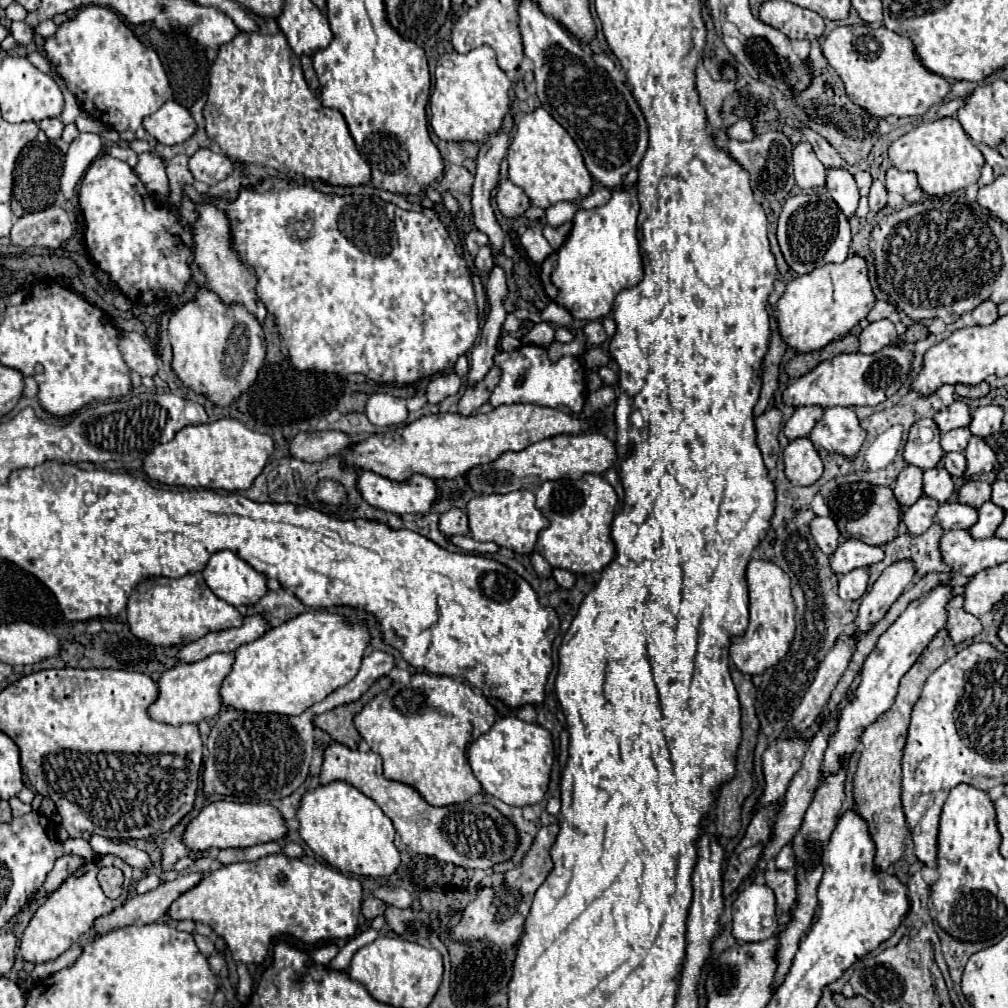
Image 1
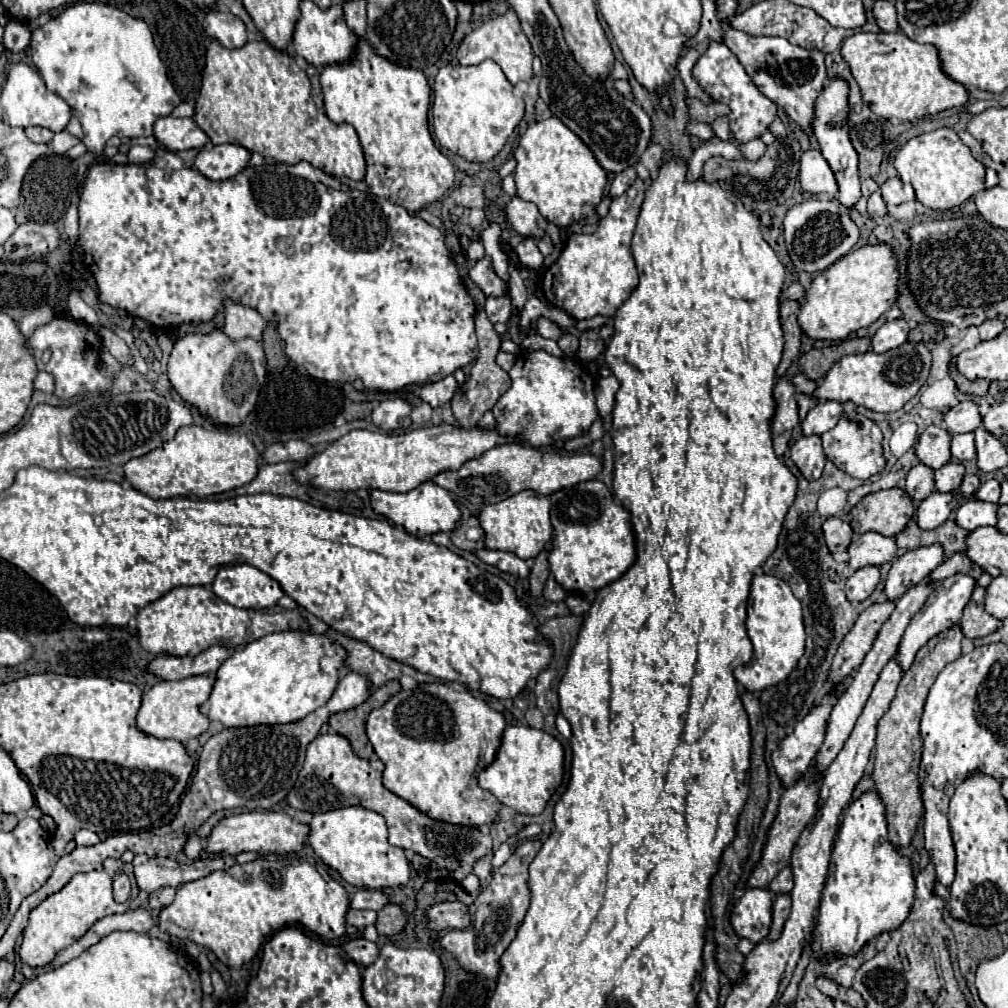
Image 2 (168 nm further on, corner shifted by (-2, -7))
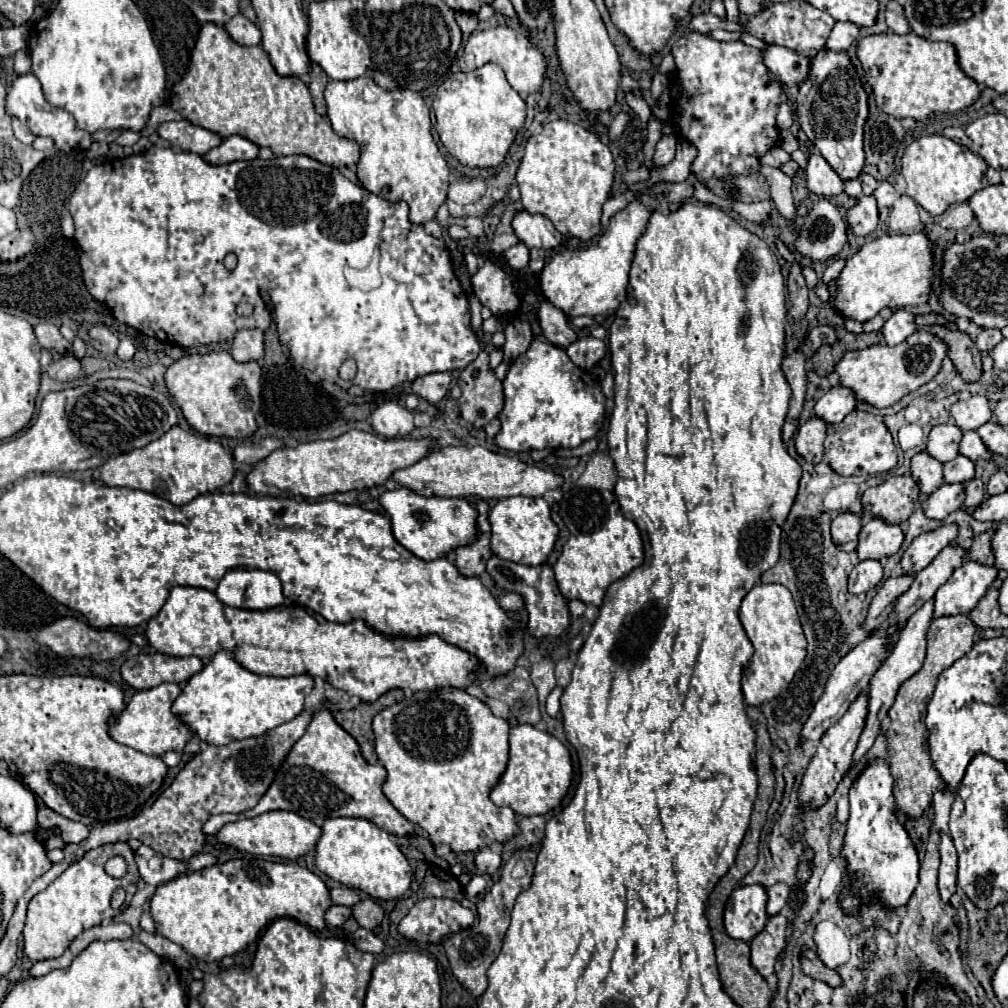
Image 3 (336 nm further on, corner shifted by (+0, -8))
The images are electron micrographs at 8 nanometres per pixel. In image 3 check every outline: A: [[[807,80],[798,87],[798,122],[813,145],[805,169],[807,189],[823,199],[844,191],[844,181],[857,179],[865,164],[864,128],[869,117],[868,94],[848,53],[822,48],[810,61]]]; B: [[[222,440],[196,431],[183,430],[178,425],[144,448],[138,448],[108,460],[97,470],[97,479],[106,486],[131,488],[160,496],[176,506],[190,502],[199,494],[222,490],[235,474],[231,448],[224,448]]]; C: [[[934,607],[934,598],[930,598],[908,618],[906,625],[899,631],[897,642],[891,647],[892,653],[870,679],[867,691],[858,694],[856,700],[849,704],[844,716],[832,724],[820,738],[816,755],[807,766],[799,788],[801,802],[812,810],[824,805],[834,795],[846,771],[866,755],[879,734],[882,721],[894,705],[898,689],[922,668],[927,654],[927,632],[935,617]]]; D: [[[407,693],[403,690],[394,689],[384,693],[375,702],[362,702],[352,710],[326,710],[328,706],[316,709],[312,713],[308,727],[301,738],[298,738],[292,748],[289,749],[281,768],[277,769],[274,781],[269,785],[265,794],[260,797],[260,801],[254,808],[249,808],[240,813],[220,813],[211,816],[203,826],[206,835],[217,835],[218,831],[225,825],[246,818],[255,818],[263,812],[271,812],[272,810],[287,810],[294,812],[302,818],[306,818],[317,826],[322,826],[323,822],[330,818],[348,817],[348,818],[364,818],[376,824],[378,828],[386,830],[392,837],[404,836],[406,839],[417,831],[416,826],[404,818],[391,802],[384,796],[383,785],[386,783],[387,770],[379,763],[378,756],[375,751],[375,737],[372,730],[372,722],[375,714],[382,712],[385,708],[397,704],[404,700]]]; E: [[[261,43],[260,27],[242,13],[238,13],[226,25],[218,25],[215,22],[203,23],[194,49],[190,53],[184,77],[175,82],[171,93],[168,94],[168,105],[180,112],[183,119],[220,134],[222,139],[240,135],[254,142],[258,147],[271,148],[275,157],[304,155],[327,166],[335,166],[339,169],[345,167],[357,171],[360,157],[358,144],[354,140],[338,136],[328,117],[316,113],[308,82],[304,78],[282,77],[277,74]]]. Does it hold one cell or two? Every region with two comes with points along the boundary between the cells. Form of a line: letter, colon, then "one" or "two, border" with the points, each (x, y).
A: two, border (813, 149), (819, 152), (843, 181)
B: one
C: two, border (867, 691), (868, 711), (864, 727), (852, 755), (850, 762), (852, 765)
D: two, border (334, 712), (335, 720), (358, 744), (361, 754), (370, 763), (378, 763)
E: two, border (223, 25), (227, 33), (238, 43), (242, 45), (260, 45)

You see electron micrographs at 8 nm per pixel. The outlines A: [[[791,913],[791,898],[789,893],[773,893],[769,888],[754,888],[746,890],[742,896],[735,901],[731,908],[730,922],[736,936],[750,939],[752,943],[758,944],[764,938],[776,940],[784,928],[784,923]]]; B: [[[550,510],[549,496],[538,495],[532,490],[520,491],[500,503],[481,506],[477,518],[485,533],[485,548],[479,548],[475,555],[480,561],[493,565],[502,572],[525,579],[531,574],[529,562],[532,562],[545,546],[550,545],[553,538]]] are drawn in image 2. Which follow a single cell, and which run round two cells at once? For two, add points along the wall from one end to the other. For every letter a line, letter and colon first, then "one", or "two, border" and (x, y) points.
A: two, border (774, 895), (772, 898), (771, 925), (767, 937)
B: two, border (485, 548), (510, 550), (522, 559), (529, 561)

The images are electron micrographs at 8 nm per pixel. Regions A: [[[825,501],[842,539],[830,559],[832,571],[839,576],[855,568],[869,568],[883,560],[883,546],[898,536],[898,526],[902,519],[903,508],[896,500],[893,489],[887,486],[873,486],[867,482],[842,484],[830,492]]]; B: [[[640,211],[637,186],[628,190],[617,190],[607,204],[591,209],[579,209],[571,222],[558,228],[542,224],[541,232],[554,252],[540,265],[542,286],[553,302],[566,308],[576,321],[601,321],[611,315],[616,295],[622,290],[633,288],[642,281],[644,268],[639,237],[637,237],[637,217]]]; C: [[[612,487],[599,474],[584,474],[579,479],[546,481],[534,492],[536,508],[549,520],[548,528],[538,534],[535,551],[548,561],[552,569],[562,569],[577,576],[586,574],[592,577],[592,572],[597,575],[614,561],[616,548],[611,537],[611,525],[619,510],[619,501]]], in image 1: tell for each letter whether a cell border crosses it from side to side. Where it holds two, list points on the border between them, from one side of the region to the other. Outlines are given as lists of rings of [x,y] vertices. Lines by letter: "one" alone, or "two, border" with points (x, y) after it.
A: two, border (842, 540), (853, 537), (882, 547)
B: two, border (571, 222), (571, 228), (567, 236), (554, 250)
C: one

